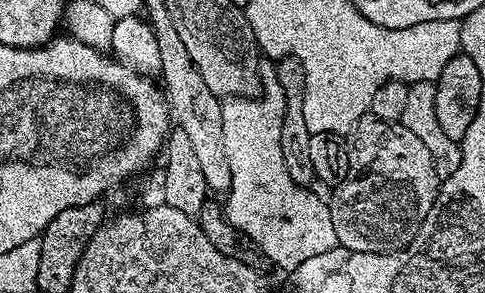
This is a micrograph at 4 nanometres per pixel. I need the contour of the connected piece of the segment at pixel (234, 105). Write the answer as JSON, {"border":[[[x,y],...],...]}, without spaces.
{"border":[[[273,76],[265,79],[260,96],[225,99],[222,151],[228,156],[232,174],[230,189],[224,198],[226,219],[262,249],[267,263],[274,265],[275,262],[283,272],[289,272],[311,256],[328,252],[338,241],[329,205],[317,206],[317,196],[309,194],[307,187],[294,183],[284,166],[280,148],[284,110],[284,94]]]}

